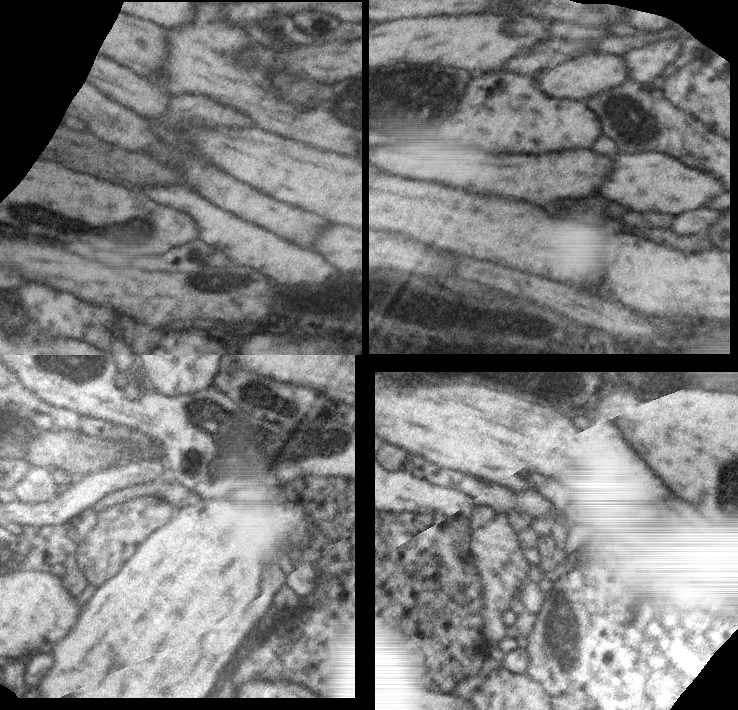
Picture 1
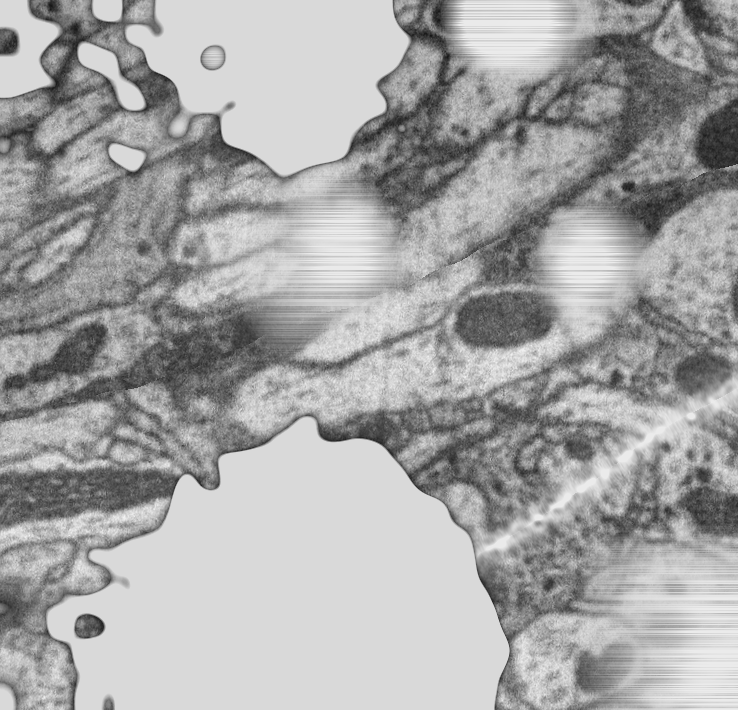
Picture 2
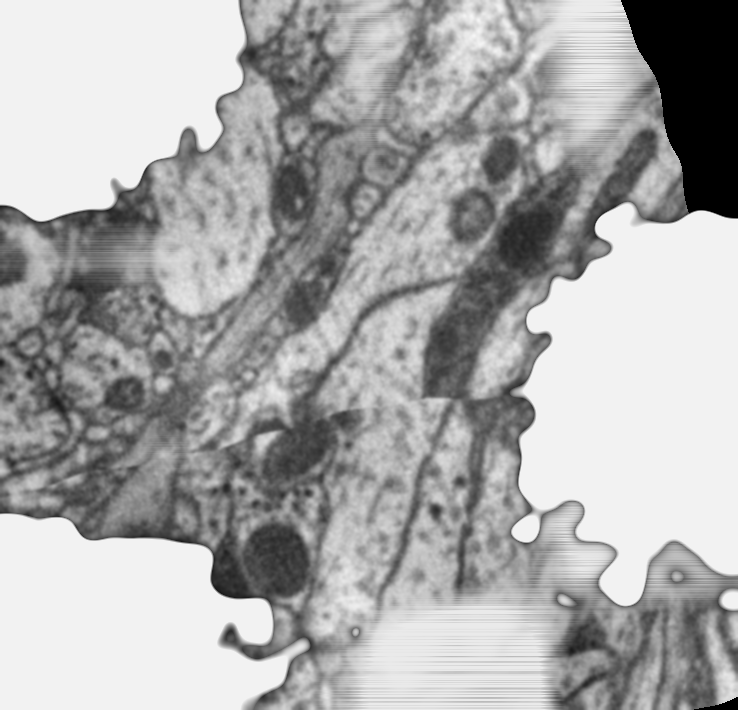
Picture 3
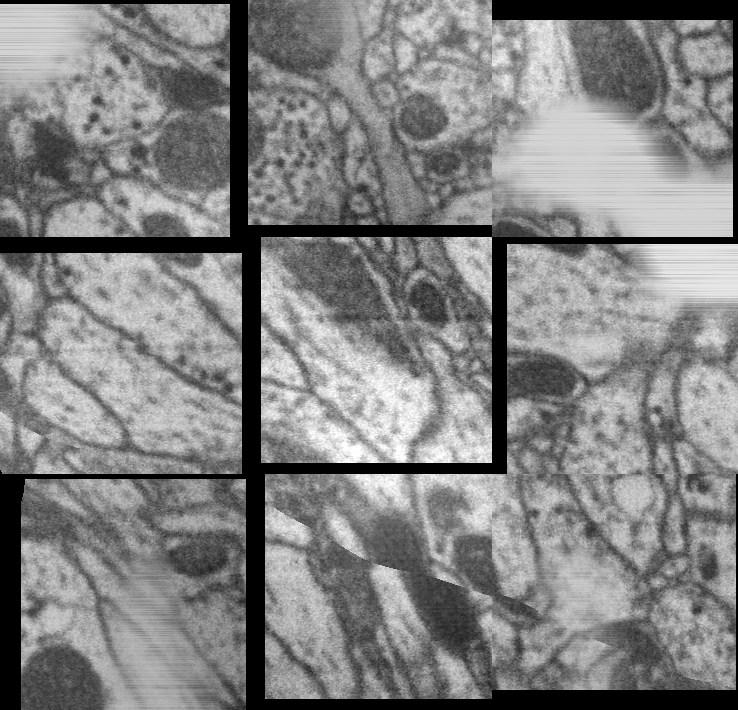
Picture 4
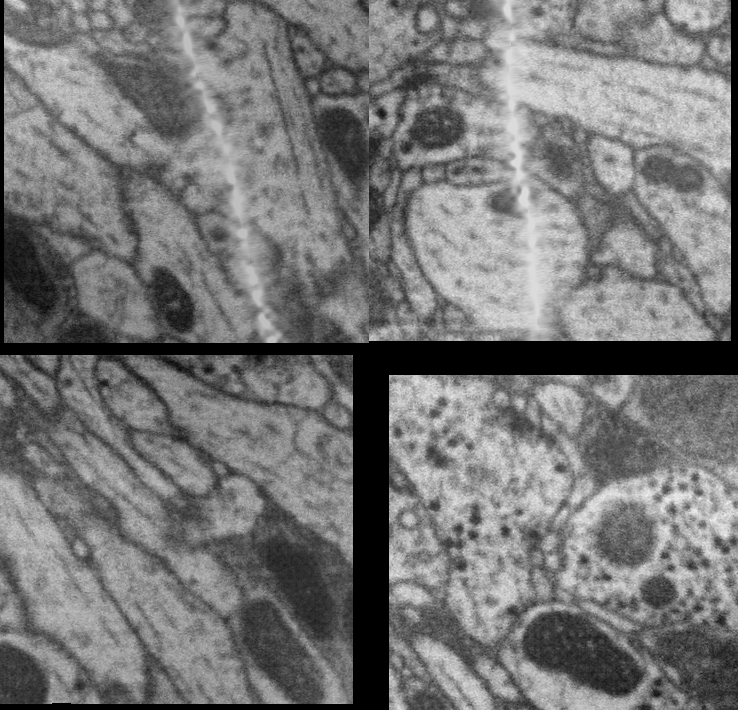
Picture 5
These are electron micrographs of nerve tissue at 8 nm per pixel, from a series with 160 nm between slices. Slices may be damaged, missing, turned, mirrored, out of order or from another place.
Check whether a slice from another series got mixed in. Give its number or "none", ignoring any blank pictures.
none

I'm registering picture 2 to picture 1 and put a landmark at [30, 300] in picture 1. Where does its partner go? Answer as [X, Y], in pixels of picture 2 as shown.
[67, 457]

